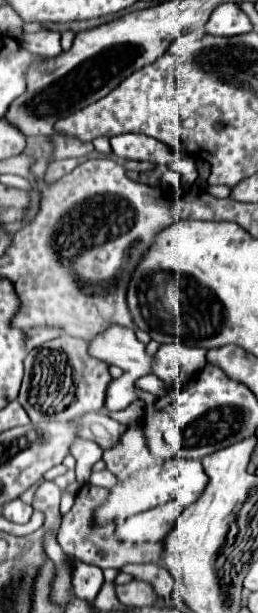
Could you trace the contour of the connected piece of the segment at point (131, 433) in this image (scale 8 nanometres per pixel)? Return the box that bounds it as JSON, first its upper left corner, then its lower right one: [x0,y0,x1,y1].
[104,430,154,480]

